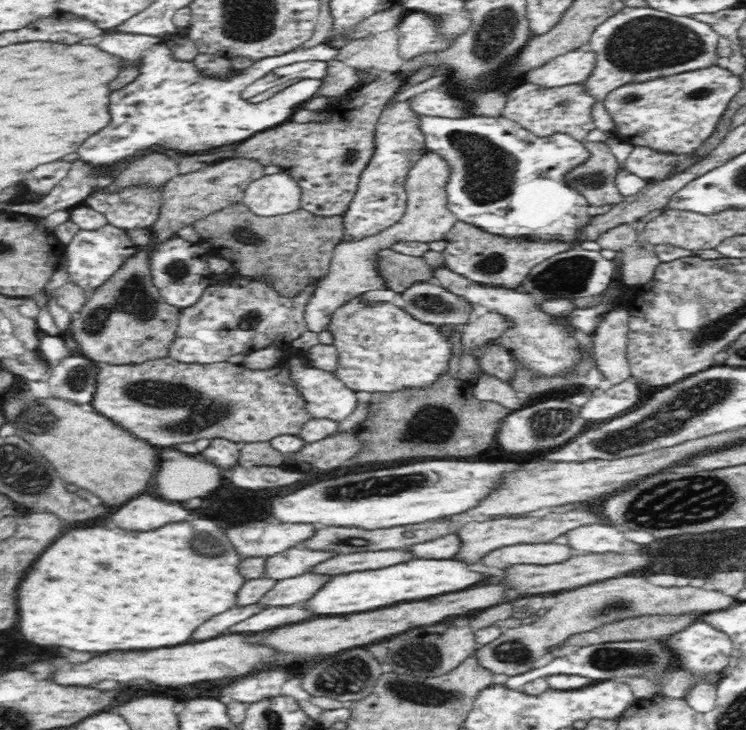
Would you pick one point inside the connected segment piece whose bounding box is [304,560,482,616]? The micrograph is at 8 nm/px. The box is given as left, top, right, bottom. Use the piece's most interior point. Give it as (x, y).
(358, 591)

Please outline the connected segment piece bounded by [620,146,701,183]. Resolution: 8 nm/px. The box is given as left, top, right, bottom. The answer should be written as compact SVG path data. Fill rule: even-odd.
M634 146L625 163L620 167L644 178L646 183L649 183L663 180L668 174L676 174L676 170L684 170L686 166L692 166L700 159L692 157L692 154L671 156L668 152L654 151L646 146Z

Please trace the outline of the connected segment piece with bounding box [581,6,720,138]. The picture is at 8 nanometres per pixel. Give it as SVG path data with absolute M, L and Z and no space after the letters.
M648 6L624 7L599 24L585 50L594 53L595 64L582 82L583 92L595 102L590 110L594 127L607 138L615 138L616 127L603 106L604 98L626 82L642 82L658 76L686 72L714 64L720 35L705 22L676 17Z

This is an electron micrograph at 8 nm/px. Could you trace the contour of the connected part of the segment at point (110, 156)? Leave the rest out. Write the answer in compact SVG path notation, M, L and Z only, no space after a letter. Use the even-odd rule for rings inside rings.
M108 34L90 40L90 46L98 46L108 54L118 56L122 68L128 64L136 64L138 68L138 76L133 82L108 94L110 124L84 140L78 148L82 160L111 166L151 146L161 146L178 154L196 154L200 150L240 143L253 134L287 124L292 113L316 97L318 86L322 84L320 79L299 80L259 104L248 103L242 94L250 85L279 66L306 60L336 61L340 56L339 49L322 43L308 50L294 49L280 56L251 60L244 70L231 67L226 74L216 76L200 70L193 60L176 58L173 50L158 37Z

